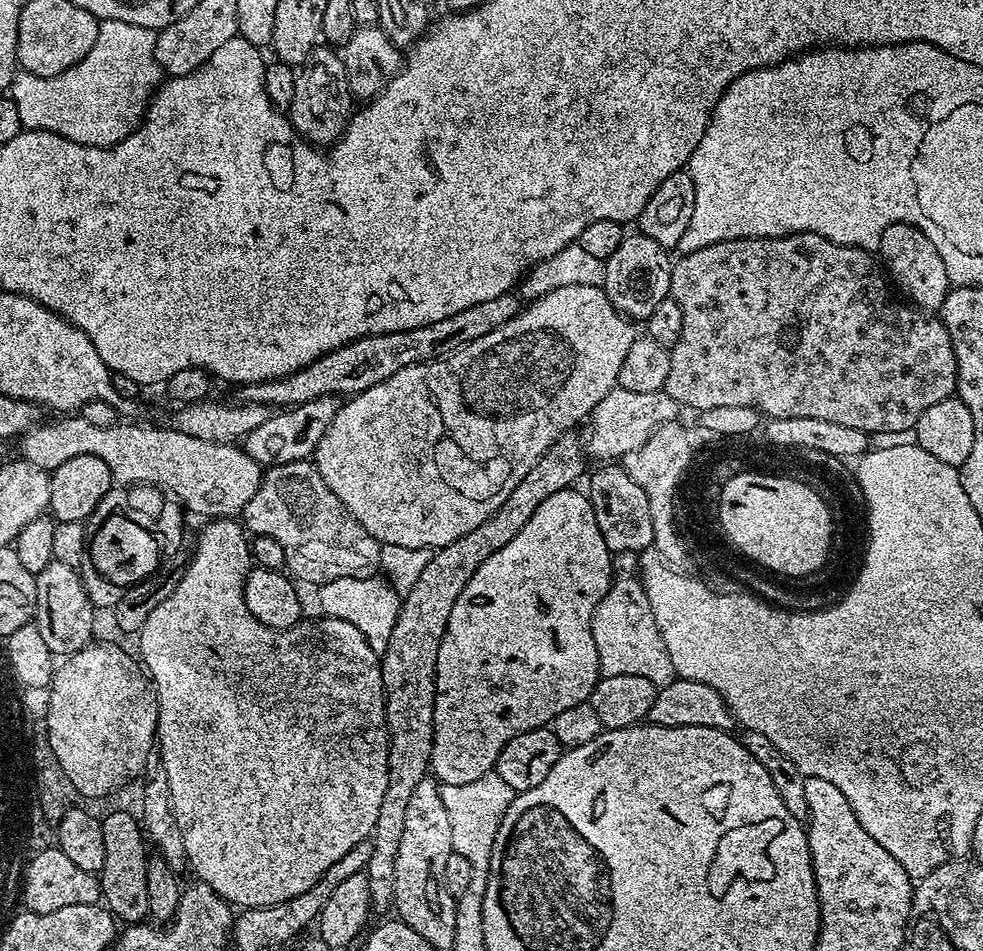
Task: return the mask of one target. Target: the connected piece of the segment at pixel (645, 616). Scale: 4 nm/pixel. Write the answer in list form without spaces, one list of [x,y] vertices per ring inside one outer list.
[[[617,552],[612,558],[612,585],[610,590],[598,602],[592,615],[592,633],[594,646],[598,646],[598,662],[603,675],[638,674],[638,678],[650,678],[656,689],[666,687],[674,679],[672,663],[666,654],[666,642],[654,622],[654,610],[650,610],[650,598],[646,598],[646,590],[638,575],[638,556],[635,552]]]

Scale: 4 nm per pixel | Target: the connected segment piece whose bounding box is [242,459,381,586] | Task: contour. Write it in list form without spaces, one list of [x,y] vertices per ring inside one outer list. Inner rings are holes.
[[[311,459],[267,469],[260,477],[258,494],[246,502],[242,523],[252,536],[274,538],[282,545],[284,568],[297,581],[319,586],[343,576],[375,576],[380,567],[380,541],[338,502]]]

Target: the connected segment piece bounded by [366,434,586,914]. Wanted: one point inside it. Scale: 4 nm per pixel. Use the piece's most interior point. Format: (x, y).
(409, 664)

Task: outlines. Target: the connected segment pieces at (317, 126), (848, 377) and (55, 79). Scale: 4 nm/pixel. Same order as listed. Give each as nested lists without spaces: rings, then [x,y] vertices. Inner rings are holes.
[[[332,46],[313,48],[308,59],[299,65],[294,86],[294,102],[286,110],[296,133],[313,146],[331,146],[344,133],[344,127],[353,111],[354,97],[346,82],[343,55]]]
[[[795,232],[789,236],[714,242],[714,246],[702,246],[702,250],[685,252],[679,258],[681,260],[677,259],[672,266],[670,296],[678,302],[678,306],[682,306],[682,334],[678,334],[678,342],[670,349],[670,374],[666,374],[662,391],[670,394],[681,409],[696,408],[695,411],[701,413],[714,410],[714,406],[750,406],[768,418],[822,418],[823,421],[853,427],[867,434],[911,433],[925,410],[930,410],[930,406],[955,393],[956,359],[944,321],[939,315],[929,314],[903,299],[895,300],[888,293],[889,281],[877,257],[871,252],[830,242],[813,232]]]
[[[102,20],[94,50],[90,50],[82,62],[53,76],[35,76],[23,70],[17,71],[10,85],[10,99],[14,106],[18,106],[18,118],[25,129],[46,130],[86,146],[109,148],[125,140],[140,125],[144,113],[148,111],[148,101],[161,83],[160,63],[156,61],[156,32],[130,22]]]

